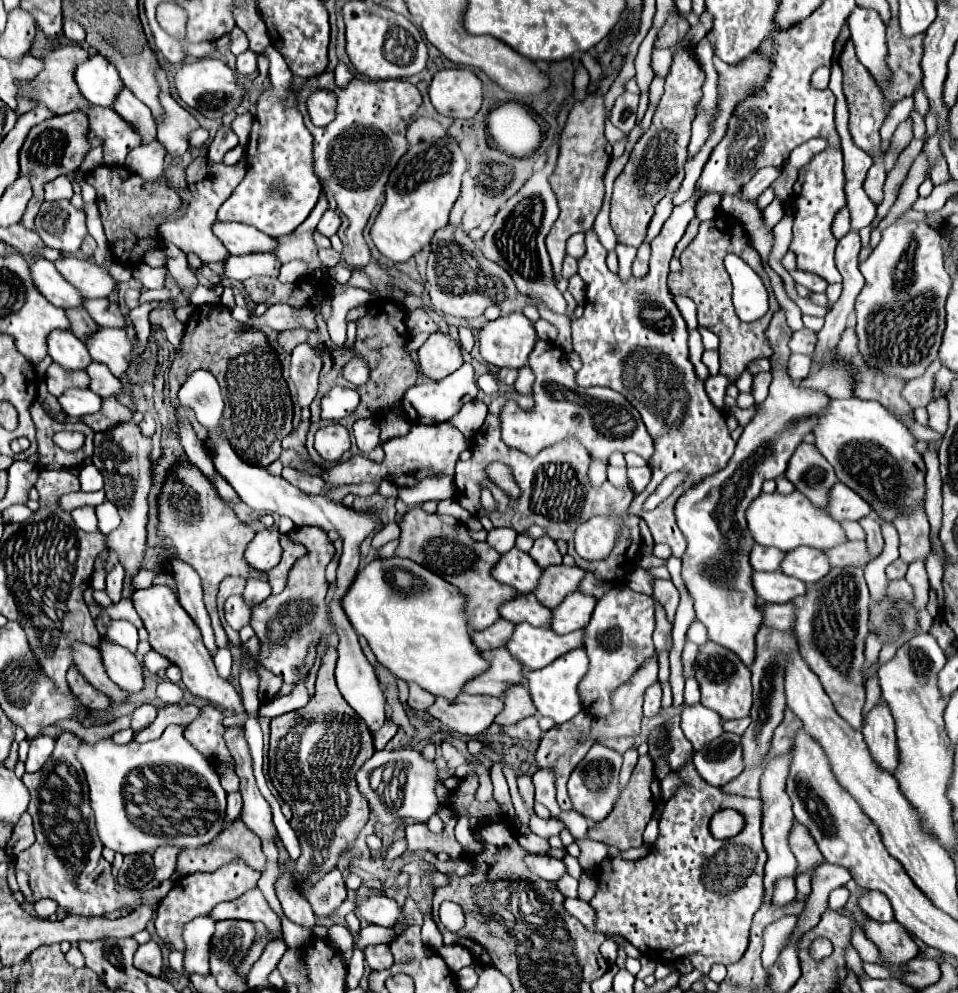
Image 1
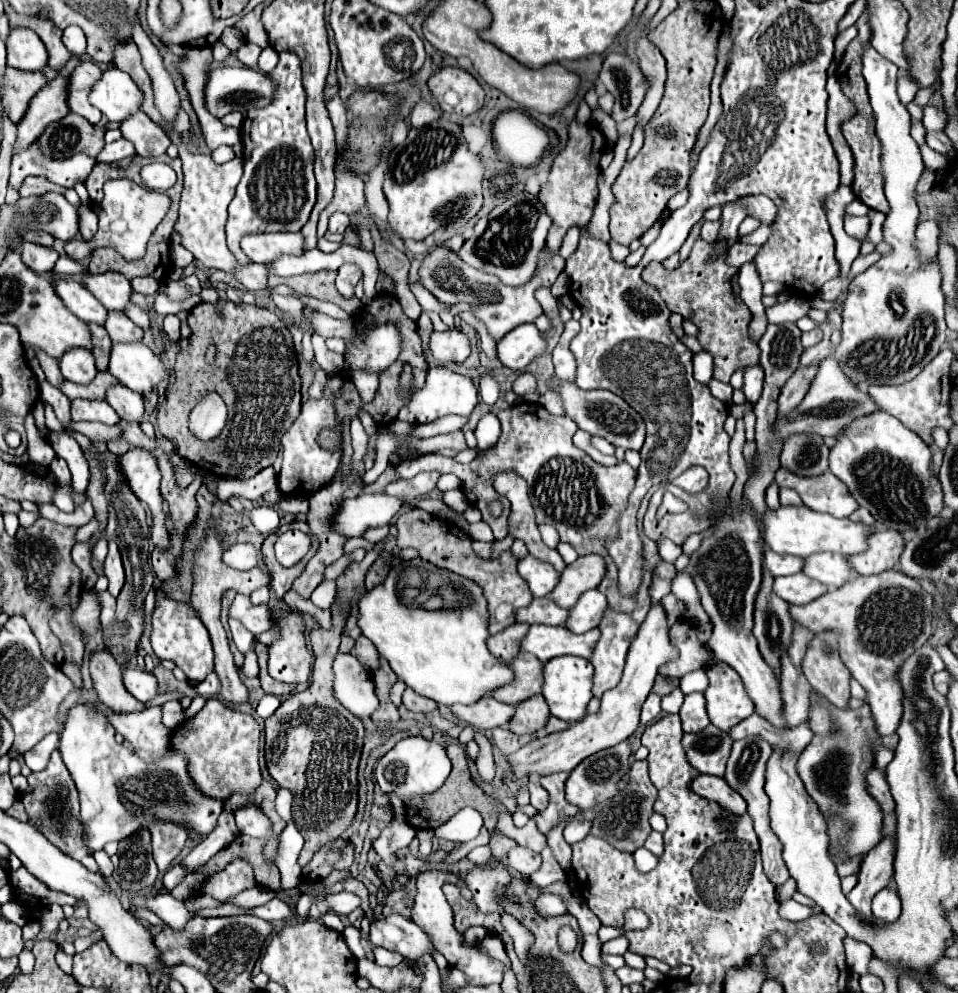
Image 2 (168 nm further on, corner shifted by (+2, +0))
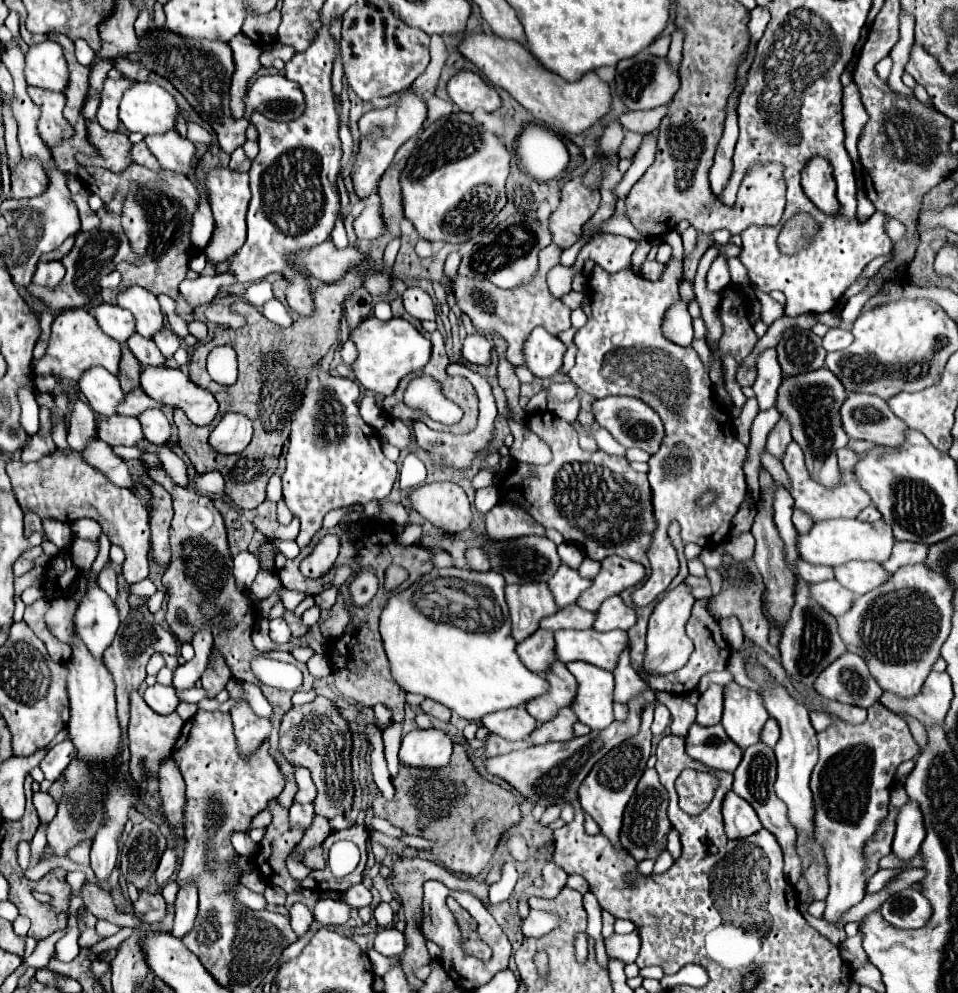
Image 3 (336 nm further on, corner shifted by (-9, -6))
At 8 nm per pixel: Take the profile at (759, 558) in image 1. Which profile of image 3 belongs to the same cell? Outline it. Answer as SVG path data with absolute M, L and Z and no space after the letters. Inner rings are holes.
M797 560L795 562L795 570L797 570L797 576L801 576L809 584L833 578L833 568L829 568L829 566L815 566L815 564L809 564L805 560Z

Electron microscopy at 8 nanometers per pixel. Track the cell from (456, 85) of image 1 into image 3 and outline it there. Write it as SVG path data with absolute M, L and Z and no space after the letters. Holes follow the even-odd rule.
M459 72L447 82L447 92L461 112L473 114L477 108L493 112L501 106L501 98L493 86L489 86L475 72Z

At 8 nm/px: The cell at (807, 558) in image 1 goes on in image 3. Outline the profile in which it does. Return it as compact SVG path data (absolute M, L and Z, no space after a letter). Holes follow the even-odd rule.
M853 560L835 568L835 580L855 592L857 596L867 594L889 578L889 574L877 562Z

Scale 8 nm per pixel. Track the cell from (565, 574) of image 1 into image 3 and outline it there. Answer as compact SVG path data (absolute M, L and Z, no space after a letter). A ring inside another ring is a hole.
M607 556L601 562L601 572L593 578L593 584L577 598L577 604L587 612L597 612L605 598L635 586L643 576L643 564L625 560L621 556Z

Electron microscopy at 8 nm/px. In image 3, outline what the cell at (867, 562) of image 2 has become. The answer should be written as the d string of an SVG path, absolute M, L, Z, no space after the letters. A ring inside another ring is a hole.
M895 542L893 546L893 554L891 558L883 564L883 568L893 574L897 572L901 566L907 566L907 564L919 564L927 558L927 550L929 546L925 544L917 544L917 542Z

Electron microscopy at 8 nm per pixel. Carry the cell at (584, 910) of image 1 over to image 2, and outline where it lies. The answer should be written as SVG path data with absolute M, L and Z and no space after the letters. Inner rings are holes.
M546 894L546 896L538 896L538 898L534 900L534 910L536 910L538 916L550 918L550 916L564 914L564 912L566 912L566 906L564 906L564 902L562 902L560 896Z

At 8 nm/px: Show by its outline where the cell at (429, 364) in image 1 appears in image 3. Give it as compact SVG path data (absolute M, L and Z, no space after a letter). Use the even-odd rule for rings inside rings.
M473 334L467 336L463 340L463 348L461 348L461 356L475 364L475 366L487 366L491 362L491 344L483 334Z

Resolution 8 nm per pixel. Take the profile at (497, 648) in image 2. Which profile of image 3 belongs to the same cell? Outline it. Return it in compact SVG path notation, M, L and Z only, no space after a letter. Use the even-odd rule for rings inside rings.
M539 628L529 640L517 644L517 656L531 672L545 672L549 664L555 662L553 632Z

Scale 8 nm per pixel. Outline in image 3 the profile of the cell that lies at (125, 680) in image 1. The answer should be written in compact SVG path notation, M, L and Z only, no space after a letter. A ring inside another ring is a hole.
M159 682L155 686L149 686L145 690L143 698L149 704L149 708L153 708L157 714L171 714L171 712L175 712L175 708L179 704L175 688L173 686L163 686Z

